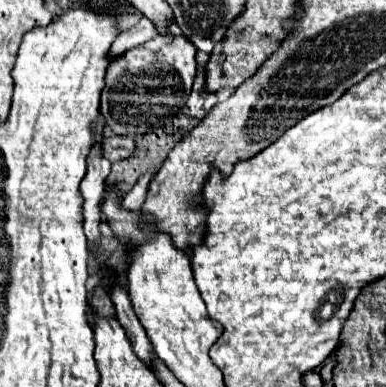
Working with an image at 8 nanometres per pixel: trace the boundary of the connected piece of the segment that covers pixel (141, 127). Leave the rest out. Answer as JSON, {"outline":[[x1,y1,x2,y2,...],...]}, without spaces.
{"outline":[[183,35,155,37,107,67,107,85,103,87,101,107,105,123,117,135,145,135,171,121,185,105,195,79,197,49]]}

